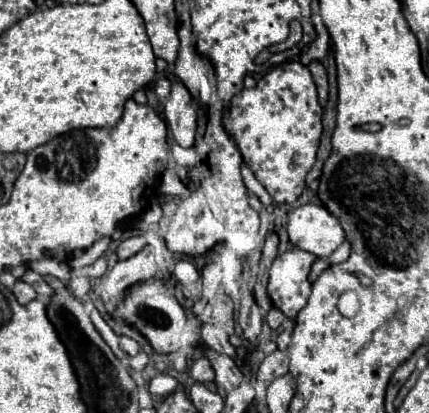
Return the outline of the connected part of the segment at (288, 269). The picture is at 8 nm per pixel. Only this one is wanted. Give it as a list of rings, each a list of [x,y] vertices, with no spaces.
[[[292,249],[278,255],[270,267],[268,297],[288,319],[294,319],[310,297],[308,273],[314,259],[302,249]]]

